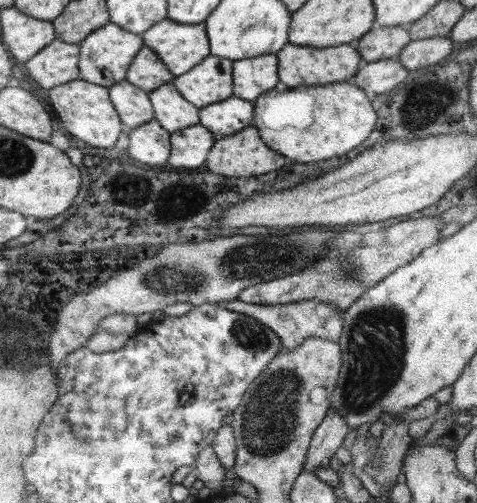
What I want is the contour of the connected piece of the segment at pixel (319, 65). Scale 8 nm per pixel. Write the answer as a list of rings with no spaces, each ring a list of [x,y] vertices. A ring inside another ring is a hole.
[[[290,41],[277,55],[282,86],[288,87],[330,85],[336,82],[353,81],[365,65],[361,50],[351,45],[333,46],[327,49],[297,45]]]

